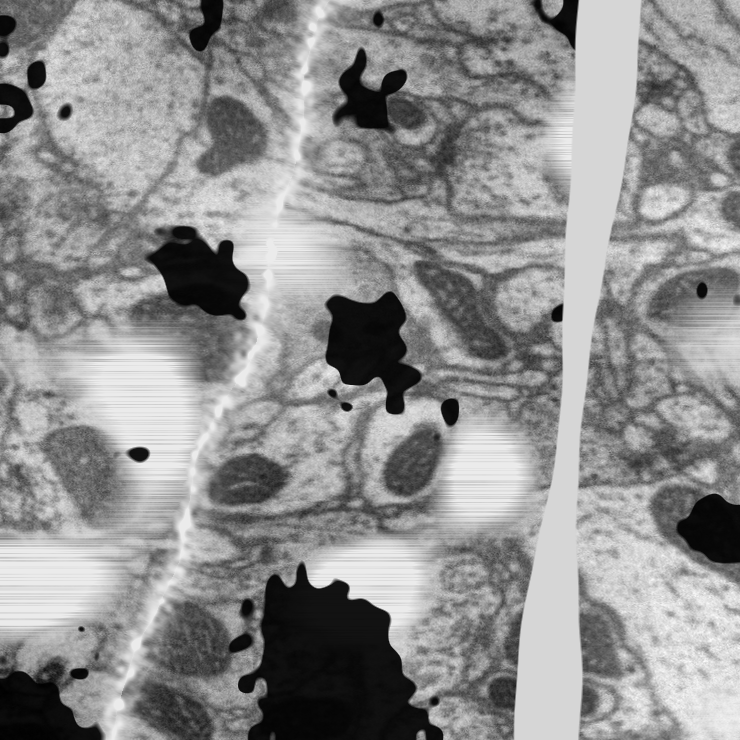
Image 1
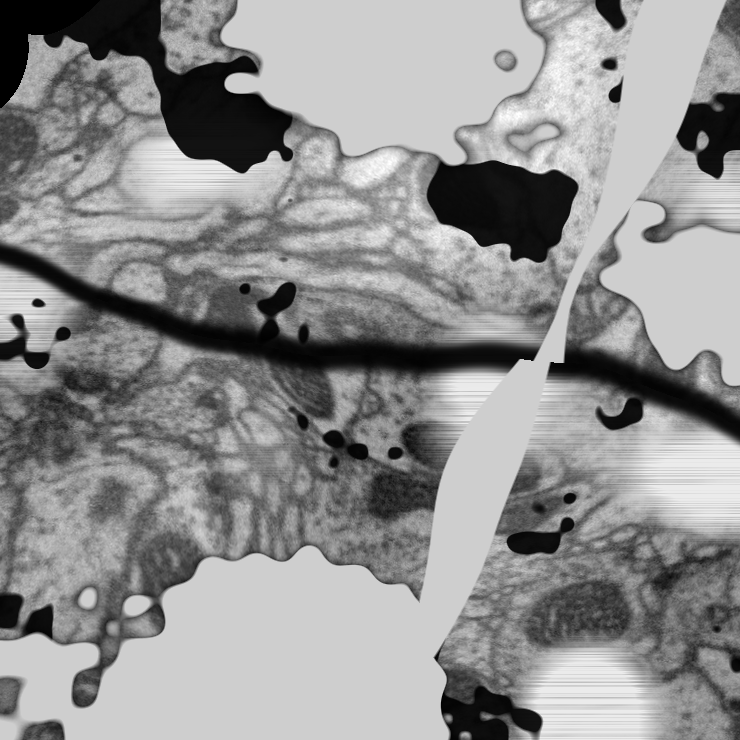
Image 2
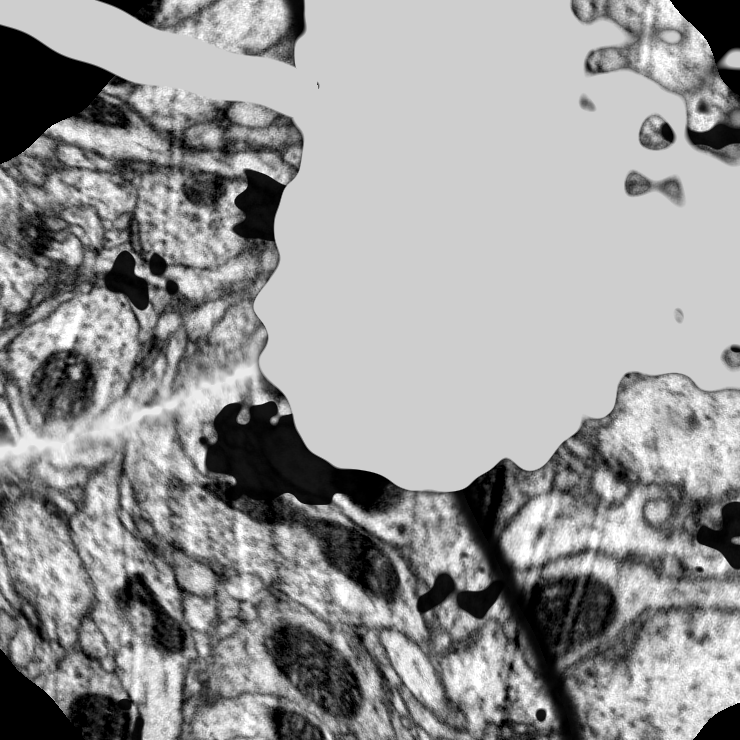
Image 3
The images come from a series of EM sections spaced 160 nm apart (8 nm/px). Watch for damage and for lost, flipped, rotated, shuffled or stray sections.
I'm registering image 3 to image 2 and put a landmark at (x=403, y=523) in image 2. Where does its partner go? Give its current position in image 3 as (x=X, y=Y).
(x=262, y=524)

